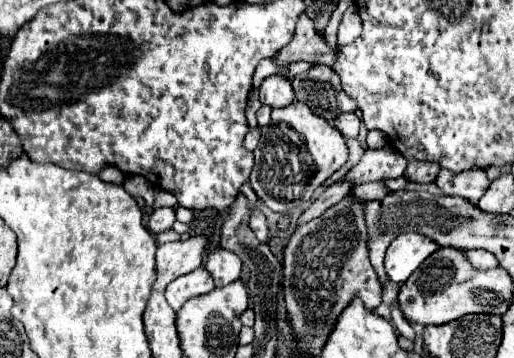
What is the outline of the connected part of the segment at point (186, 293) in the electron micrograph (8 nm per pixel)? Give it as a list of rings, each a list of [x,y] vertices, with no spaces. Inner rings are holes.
[[[199,266],[197,270],[173,280],[165,290],[165,298],[173,310],[179,310],[189,298],[207,294],[213,288],[215,288],[213,278],[209,276],[209,272],[203,266]]]

